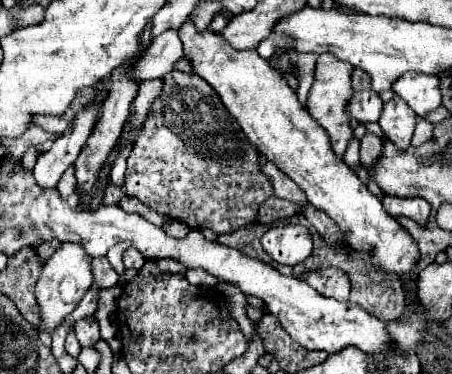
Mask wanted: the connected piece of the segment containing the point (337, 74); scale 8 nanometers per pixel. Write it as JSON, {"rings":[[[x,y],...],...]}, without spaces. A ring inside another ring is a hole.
{"rings":[[[330,56],[318,58],[316,60],[316,82],[310,88],[310,96],[308,96],[308,104],[306,104],[310,116],[328,132],[332,150],[334,150],[334,154],[338,158],[344,156],[346,146],[348,146],[348,142],[352,138],[350,118],[346,118],[346,102],[350,100],[350,94],[354,92],[352,82],[350,82],[352,70],[354,70],[354,66],[346,66],[344,62],[338,62],[336,58],[330,58]]]}

